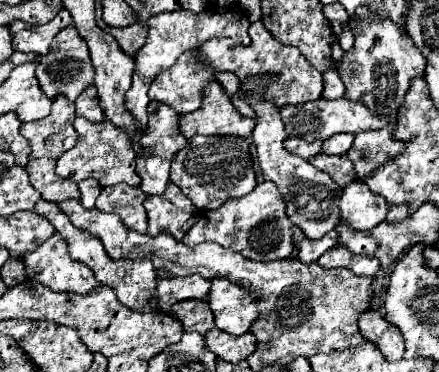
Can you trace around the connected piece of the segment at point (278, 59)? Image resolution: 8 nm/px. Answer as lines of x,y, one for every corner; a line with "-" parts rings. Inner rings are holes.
260,21
250,25
250,39
252,39
252,43
248,47
234,43
234,39
210,39
198,49
200,49
202,57
208,63
212,63
212,67
216,71
232,71
240,79
274,71
278,75
278,81
274,81
266,87
264,97
268,101
274,101
278,107
298,105
298,103
306,103
306,101
314,101
314,99
322,97
322,91
324,91
322,75
300,55
298,47
282,45

